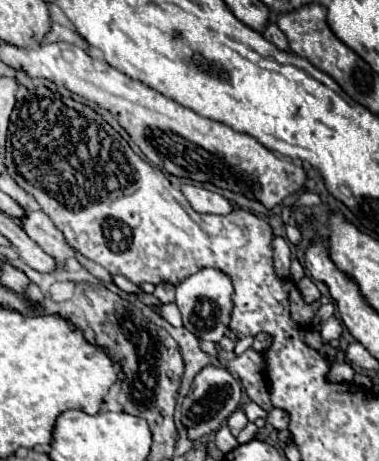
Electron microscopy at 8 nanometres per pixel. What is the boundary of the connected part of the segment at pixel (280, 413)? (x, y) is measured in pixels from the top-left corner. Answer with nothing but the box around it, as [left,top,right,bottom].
[266,408,288,430]

